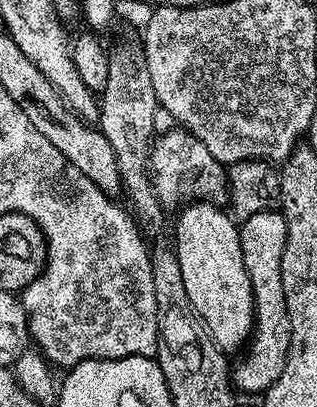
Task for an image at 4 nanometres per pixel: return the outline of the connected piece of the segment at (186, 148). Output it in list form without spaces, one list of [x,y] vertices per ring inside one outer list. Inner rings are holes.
[[[171,127],[168,133],[160,132],[154,138],[151,146],[151,154],[147,160],[147,168],[151,174],[151,186],[157,195],[160,204],[164,210],[175,211],[180,207],[186,206],[188,203],[205,201],[213,205],[222,206],[228,200],[227,195],[227,171],[221,162],[213,159],[213,155],[209,155],[209,147],[205,147],[205,143],[193,134],[188,133],[182,127]]]

